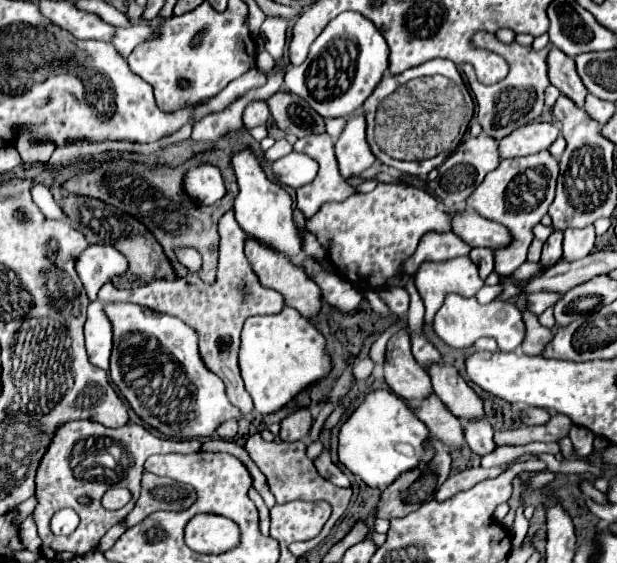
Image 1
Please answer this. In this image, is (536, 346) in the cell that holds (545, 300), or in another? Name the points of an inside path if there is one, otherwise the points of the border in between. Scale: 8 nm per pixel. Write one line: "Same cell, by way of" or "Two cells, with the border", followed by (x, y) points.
Two cells, with the border (527, 296), (527, 305), (525, 306), (525, 308), (530, 313), (533, 313), (534, 315), (538, 316)

